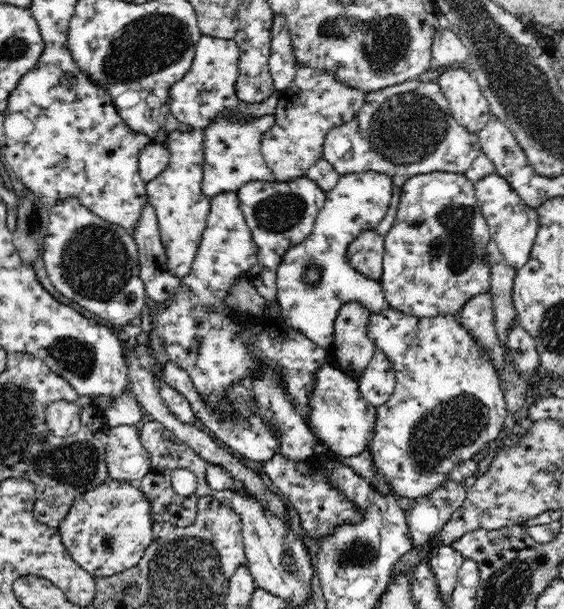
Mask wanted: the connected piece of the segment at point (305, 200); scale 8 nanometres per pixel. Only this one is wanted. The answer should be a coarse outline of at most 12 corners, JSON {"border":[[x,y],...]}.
{"border":[[307,176],[246,182],[257,247],[246,279],[277,304],[284,254],[312,234],[326,193]]}

